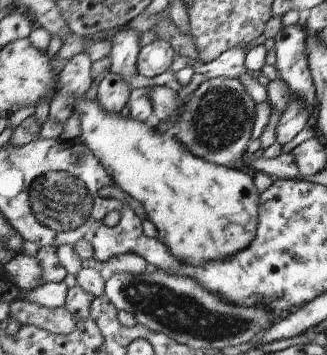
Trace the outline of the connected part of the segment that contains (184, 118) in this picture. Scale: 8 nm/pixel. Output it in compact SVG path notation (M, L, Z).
M210 78L205 79L190 95L190 101L181 108L175 130L176 139L184 143L192 155L228 166L246 153L247 144L252 141L252 123L254 123L254 103L251 95L244 89L240 79Z

